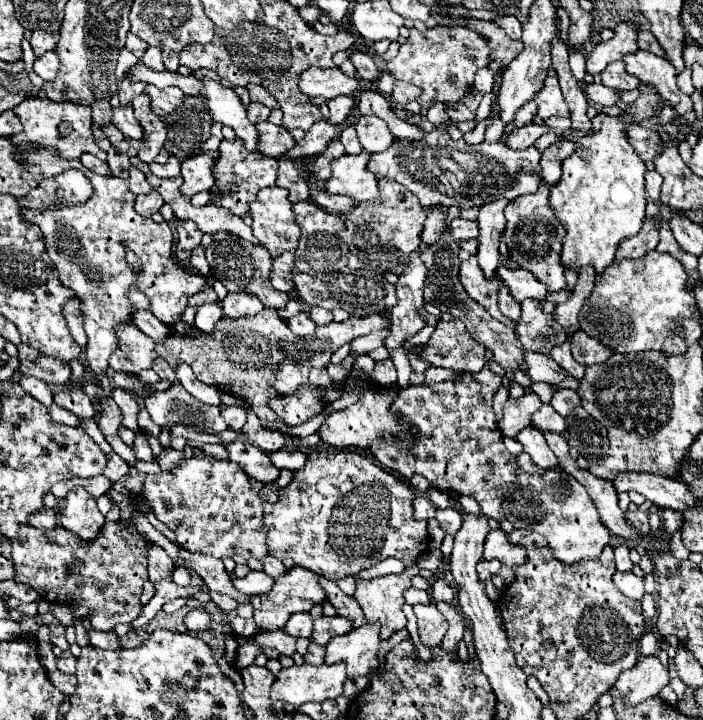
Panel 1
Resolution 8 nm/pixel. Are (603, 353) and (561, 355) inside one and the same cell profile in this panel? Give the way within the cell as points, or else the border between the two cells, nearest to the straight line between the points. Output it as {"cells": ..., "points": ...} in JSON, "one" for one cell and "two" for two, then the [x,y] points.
{"cells":"two","points":[[568,340],[570,342],[571,354],[574,358],[574,361],[586,367]]}

